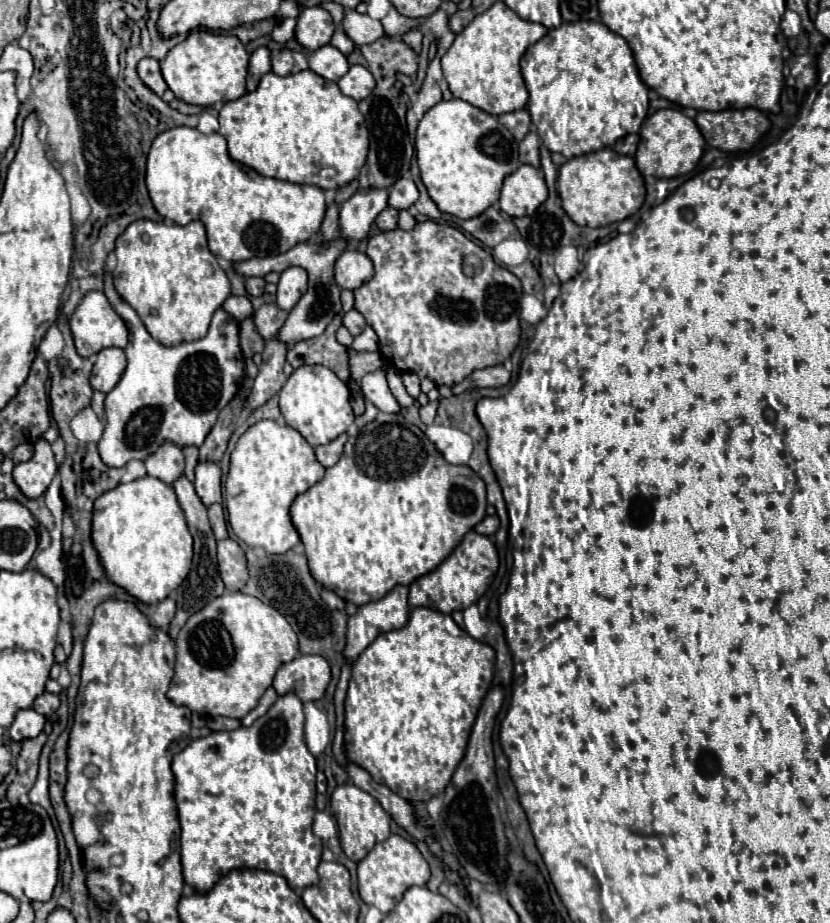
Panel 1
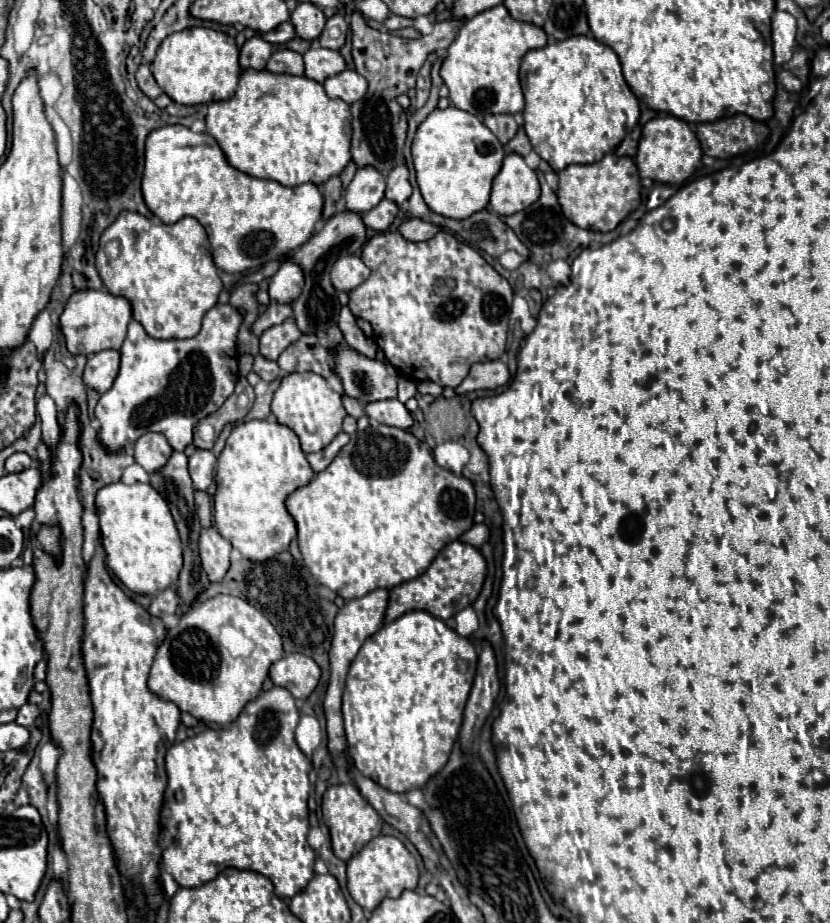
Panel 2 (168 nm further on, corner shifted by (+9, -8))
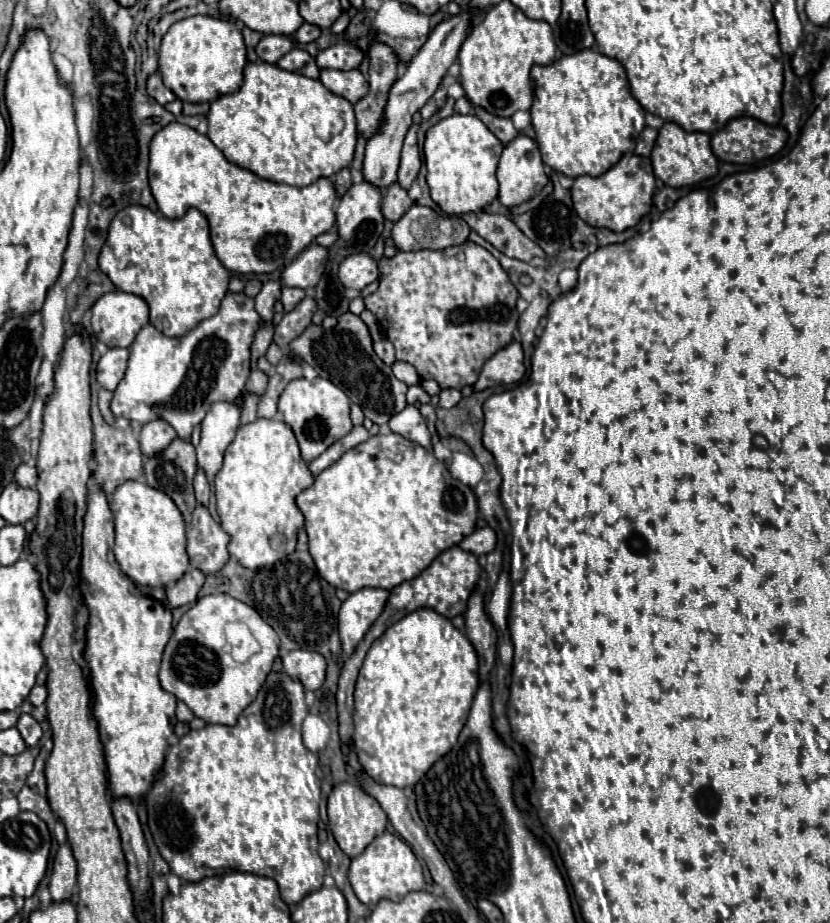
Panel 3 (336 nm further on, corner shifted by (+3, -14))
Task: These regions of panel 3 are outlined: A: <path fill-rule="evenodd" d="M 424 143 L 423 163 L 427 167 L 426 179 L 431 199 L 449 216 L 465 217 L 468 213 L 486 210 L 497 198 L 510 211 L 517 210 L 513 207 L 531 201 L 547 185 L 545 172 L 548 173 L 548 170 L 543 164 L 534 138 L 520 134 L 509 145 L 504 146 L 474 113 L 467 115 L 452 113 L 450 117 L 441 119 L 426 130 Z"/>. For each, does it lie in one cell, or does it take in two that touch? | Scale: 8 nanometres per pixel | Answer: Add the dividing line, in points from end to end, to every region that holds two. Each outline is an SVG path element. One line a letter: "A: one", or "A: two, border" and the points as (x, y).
A: two, border (504, 146), (500, 152), (495, 174), (498, 197)

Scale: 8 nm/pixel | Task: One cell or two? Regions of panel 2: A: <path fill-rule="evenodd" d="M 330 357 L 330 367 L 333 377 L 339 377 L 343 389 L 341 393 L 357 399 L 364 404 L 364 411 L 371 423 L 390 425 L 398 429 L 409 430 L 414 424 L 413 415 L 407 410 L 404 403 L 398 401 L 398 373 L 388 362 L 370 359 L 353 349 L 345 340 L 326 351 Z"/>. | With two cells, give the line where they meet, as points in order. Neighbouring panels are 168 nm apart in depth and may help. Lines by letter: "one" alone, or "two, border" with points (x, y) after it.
A: two, border (395, 398), (384, 398), (364, 404)

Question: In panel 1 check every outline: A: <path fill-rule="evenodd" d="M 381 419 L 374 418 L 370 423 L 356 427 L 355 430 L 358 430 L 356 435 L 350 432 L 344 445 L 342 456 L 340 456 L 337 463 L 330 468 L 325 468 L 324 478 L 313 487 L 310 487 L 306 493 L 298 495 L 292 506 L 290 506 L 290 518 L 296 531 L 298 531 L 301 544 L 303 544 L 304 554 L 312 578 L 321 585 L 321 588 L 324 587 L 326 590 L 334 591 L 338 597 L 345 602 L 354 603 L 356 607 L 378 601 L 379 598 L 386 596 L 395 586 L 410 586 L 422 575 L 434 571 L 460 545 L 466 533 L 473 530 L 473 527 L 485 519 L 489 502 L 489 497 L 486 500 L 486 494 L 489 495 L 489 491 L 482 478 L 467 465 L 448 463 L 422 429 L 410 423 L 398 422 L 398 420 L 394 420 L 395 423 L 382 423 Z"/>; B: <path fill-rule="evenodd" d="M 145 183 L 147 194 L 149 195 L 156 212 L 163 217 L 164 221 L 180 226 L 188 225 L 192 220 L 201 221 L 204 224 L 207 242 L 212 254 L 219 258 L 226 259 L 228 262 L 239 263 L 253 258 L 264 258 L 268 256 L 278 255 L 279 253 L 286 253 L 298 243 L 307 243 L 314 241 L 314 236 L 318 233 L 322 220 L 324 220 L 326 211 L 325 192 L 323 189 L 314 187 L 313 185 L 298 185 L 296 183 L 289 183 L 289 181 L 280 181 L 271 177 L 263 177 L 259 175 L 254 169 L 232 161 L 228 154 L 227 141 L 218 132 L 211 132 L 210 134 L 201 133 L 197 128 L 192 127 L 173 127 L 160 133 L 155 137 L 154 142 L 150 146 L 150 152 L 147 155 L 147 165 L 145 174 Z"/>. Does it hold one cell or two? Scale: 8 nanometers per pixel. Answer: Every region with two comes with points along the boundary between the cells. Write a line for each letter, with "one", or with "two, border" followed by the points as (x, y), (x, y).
A: one
B: one

